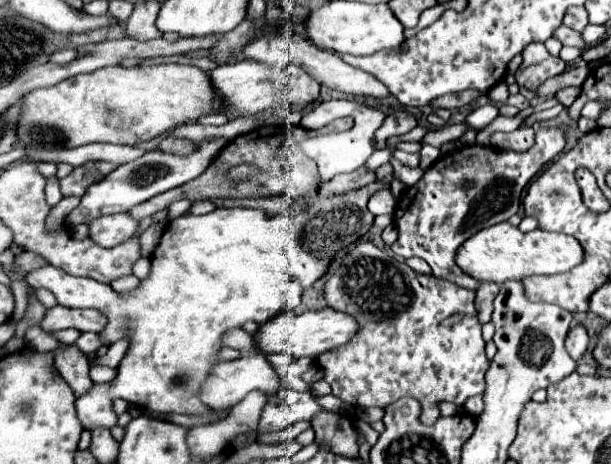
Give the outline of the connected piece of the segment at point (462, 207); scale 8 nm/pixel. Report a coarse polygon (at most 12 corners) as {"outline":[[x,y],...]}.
{"outline":[[472,144],[402,194],[392,252],[476,290],[454,262],[482,228],[518,214],[526,184],[564,146]]}

